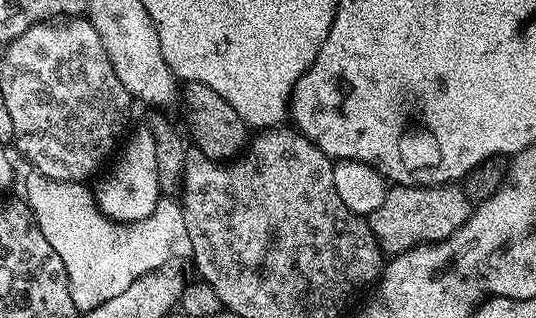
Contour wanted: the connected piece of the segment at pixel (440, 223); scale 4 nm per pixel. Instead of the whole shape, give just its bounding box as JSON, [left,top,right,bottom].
[370,184,474,255]

